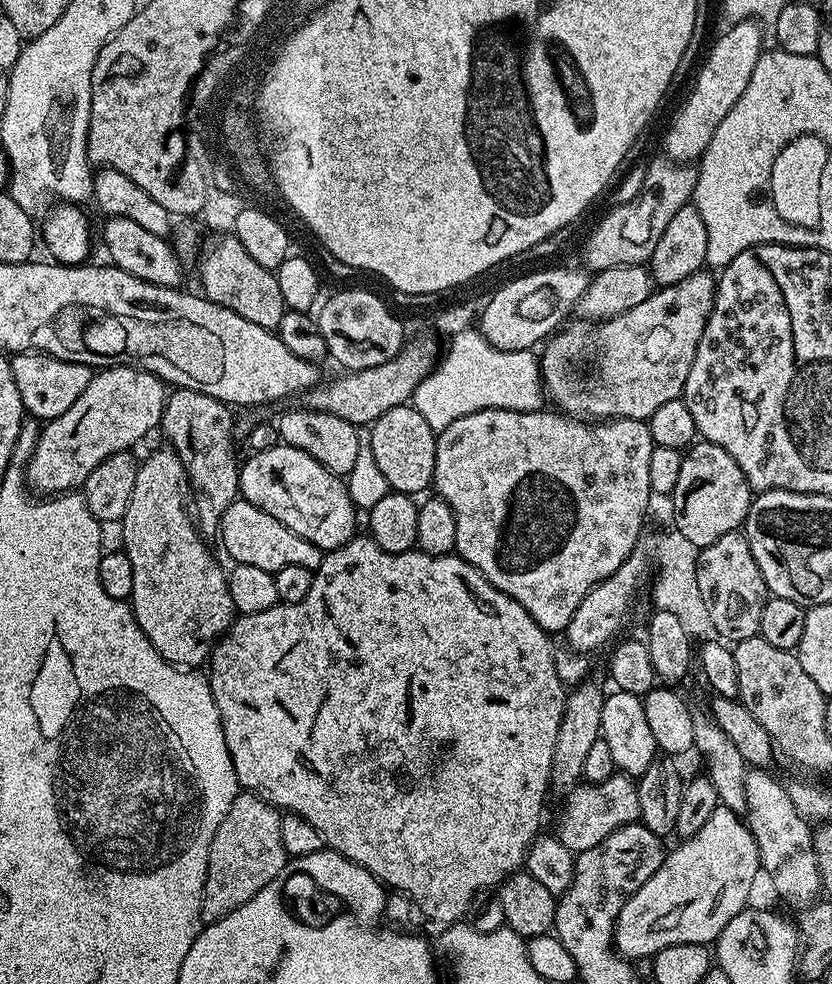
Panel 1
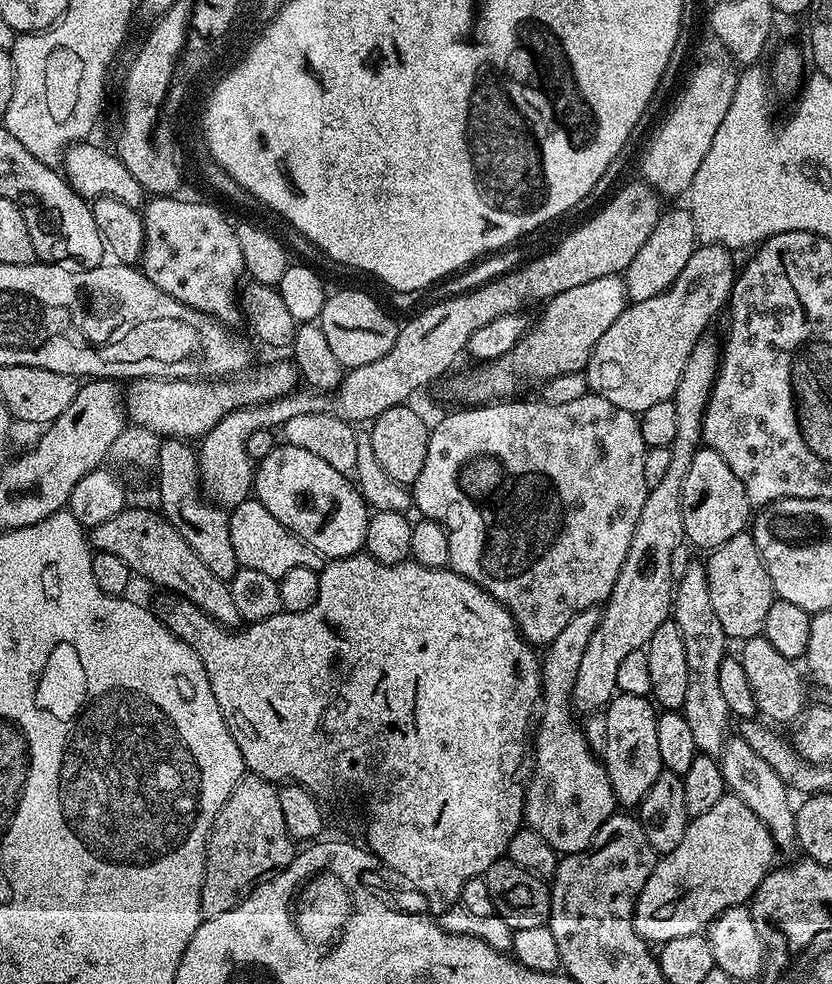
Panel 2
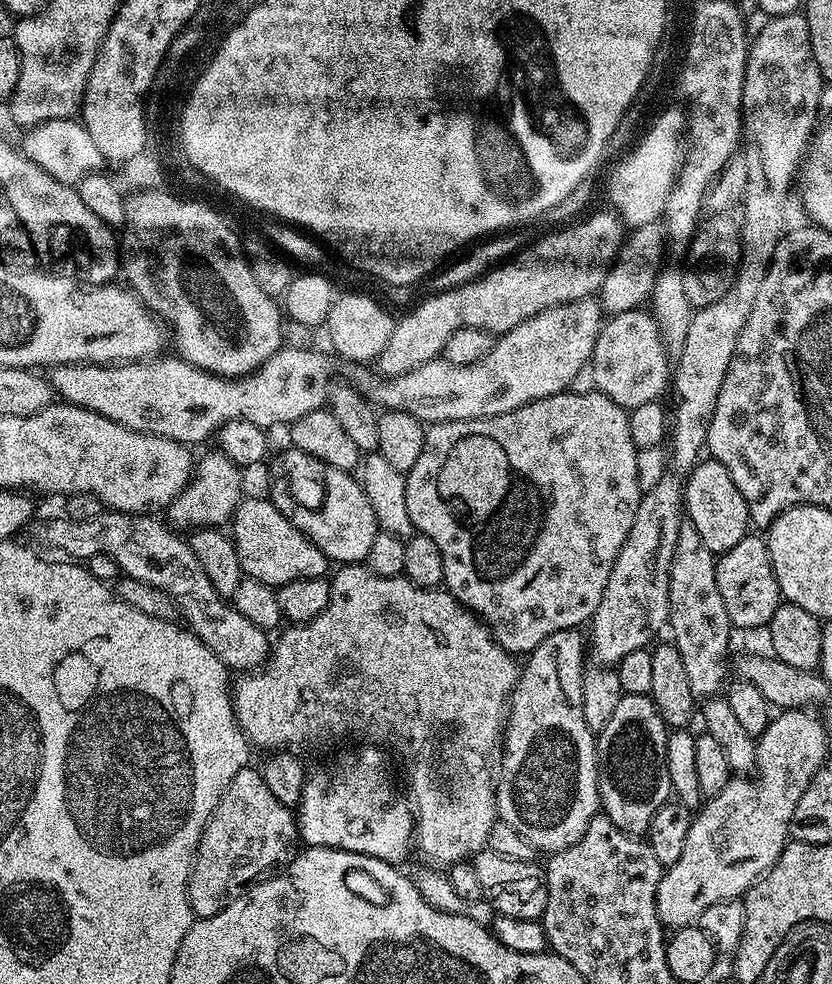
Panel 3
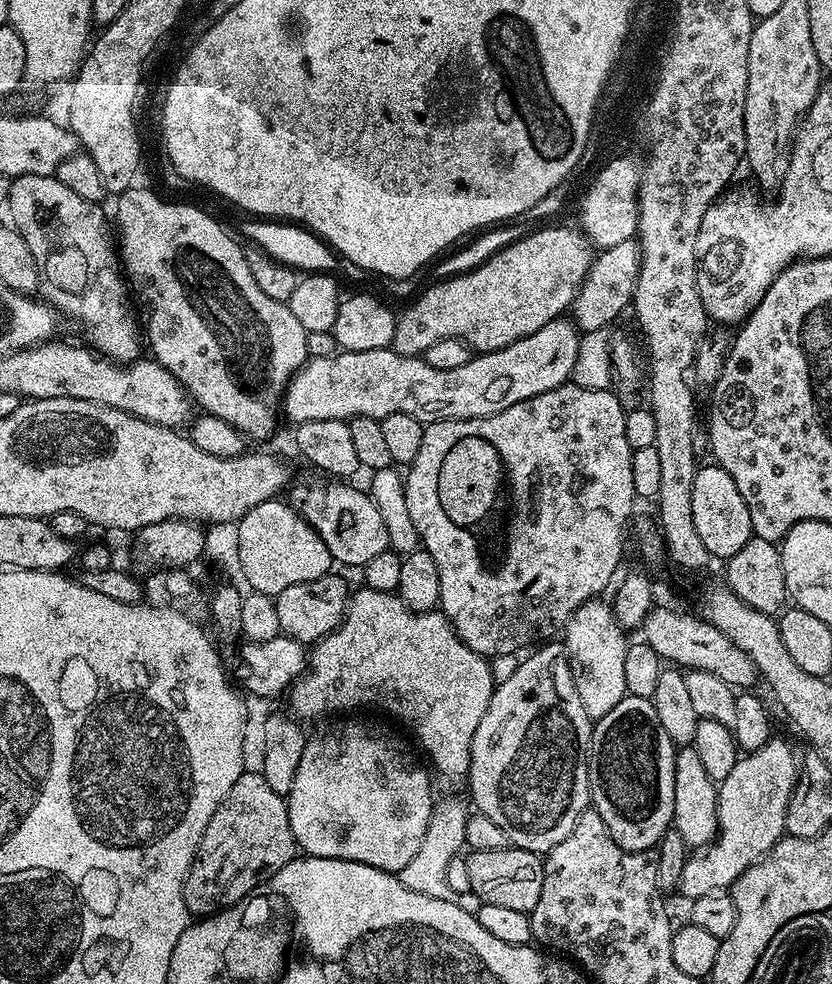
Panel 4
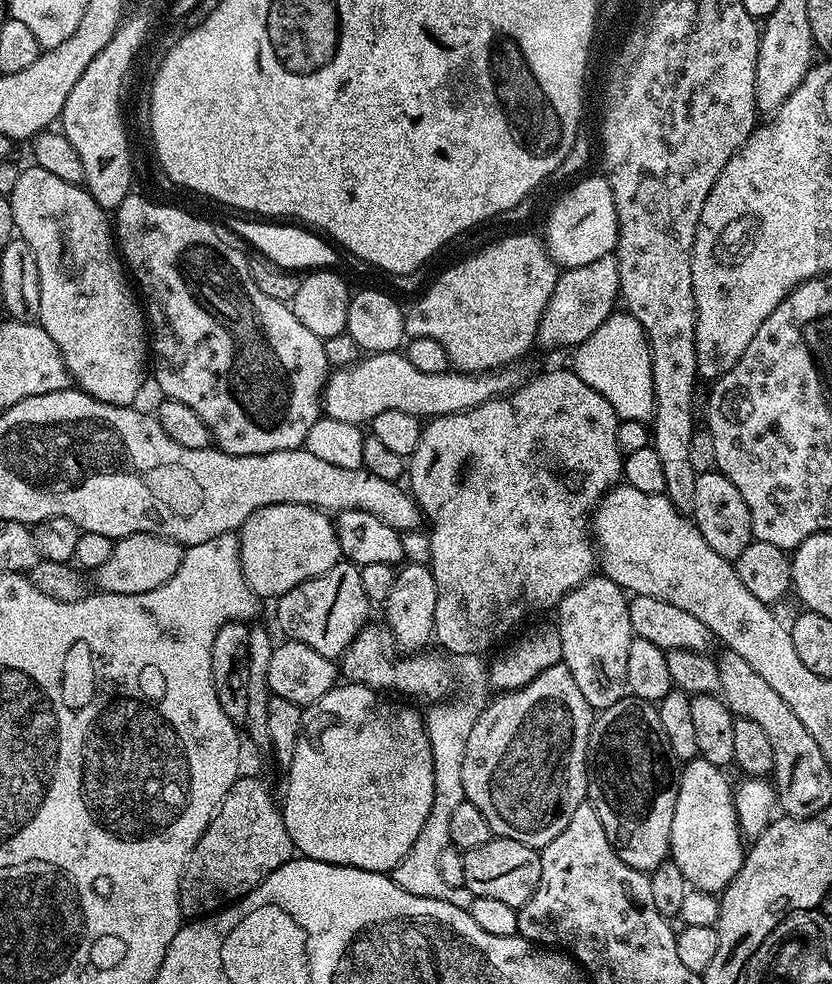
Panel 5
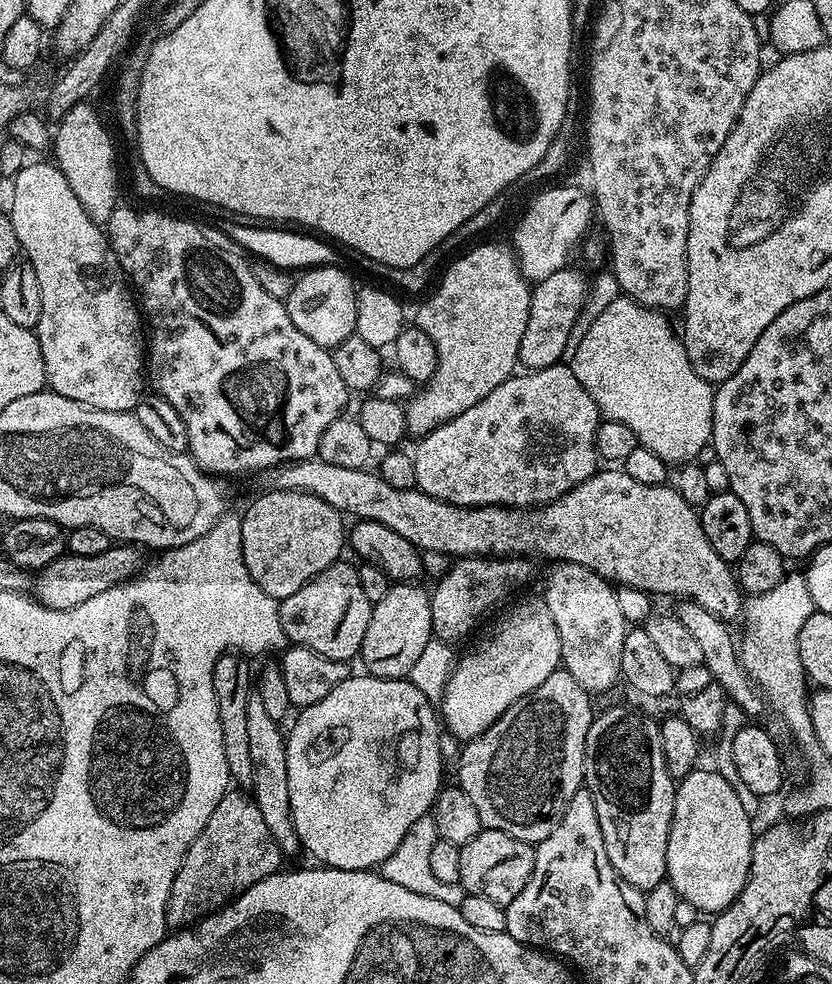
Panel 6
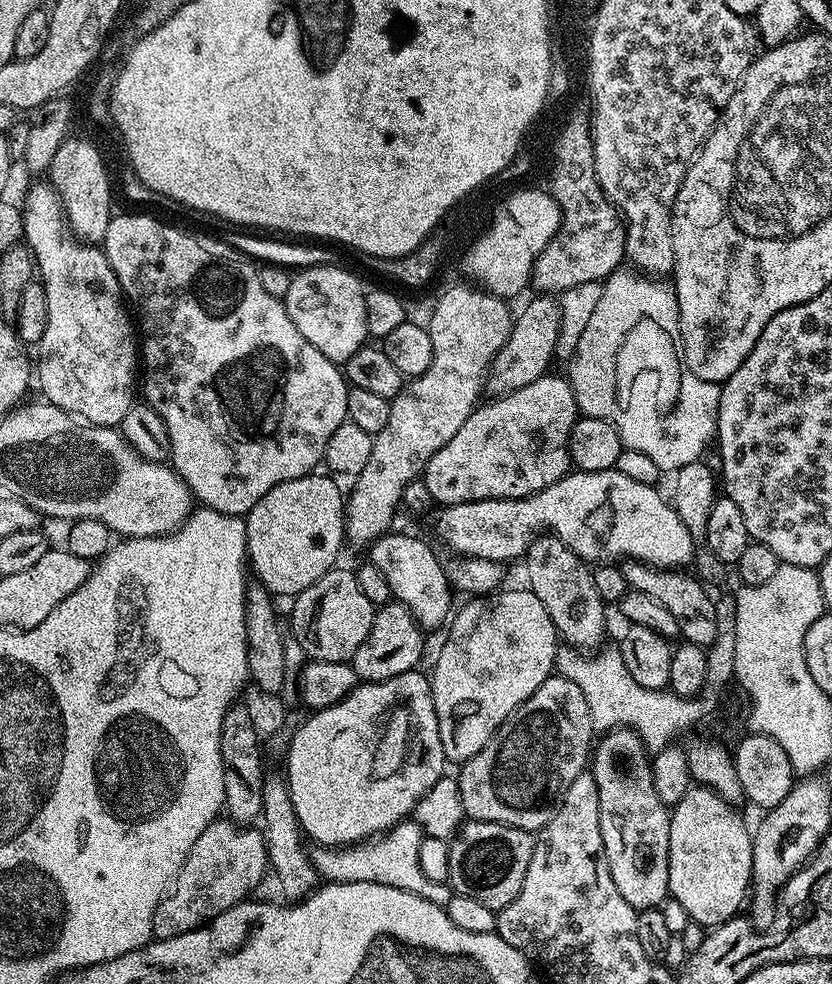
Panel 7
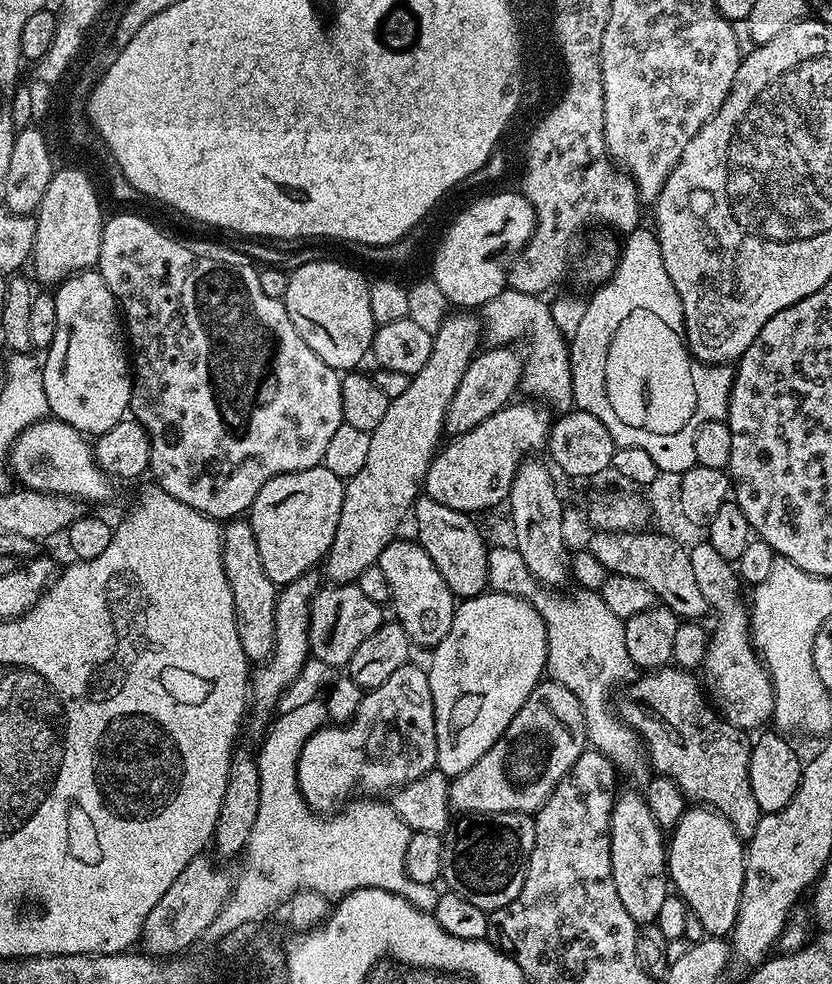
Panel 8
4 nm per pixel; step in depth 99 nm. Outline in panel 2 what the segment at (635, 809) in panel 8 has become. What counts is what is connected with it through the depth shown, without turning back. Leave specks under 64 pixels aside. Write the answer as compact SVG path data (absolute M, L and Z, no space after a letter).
M617 694L606 705L606 750L602 763L612 783L617 805L638 806L642 798L646 798L650 786L654 786L658 774L665 771L662 754L658 754L657 715L653 701L647 696Z

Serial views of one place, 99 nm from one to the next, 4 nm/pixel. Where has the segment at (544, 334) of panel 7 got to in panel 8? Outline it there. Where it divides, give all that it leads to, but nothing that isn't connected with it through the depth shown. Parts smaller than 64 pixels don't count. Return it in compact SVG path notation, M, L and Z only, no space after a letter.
M488 346L472 357L470 366L466 366L466 374L462 374L462 382L458 384L458 390L454 390L454 398L446 410L444 430L449 437L455 438L474 430L478 422L486 422L490 414L502 410L515 397L512 395L518 392L524 373L525 353L518 349L516 346Z

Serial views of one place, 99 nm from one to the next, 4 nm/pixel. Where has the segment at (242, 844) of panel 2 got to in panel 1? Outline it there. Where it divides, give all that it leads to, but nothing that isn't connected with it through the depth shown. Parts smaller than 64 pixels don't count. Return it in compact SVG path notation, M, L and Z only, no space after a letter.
M241 791L234 798L228 817L220 823L210 842L204 897L200 903L200 918L205 925L250 902L258 890L285 871L286 853L282 846L280 818L281 813L273 805L250 791Z

